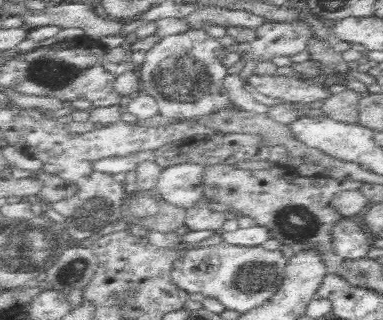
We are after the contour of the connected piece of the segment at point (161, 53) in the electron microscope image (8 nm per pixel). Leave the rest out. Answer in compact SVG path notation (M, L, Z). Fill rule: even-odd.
M188 28L163 36L145 52L142 64L136 66L140 93L147 93L159 105L159 114L166 118L202 116L218 107L230 106L224 82L228 68L222 62L227 54L222 37L212 36L203 28Z

